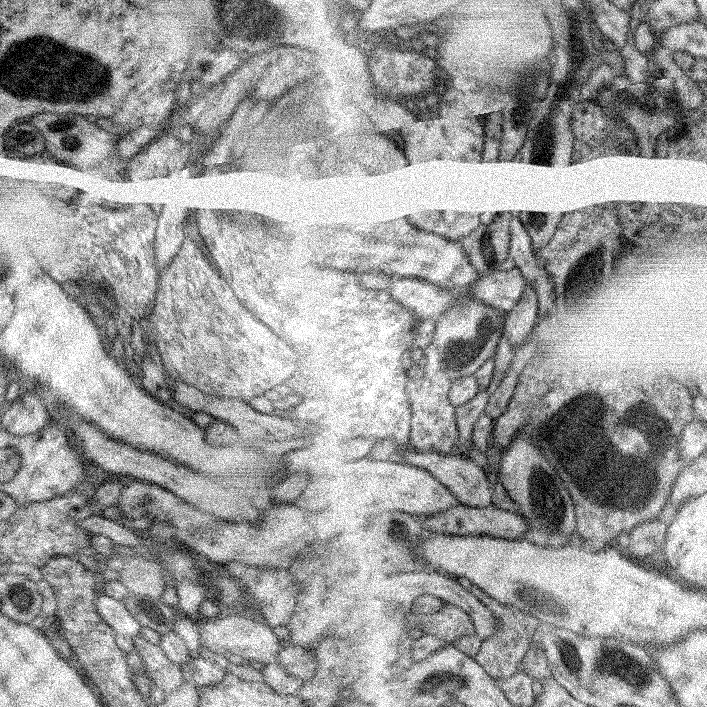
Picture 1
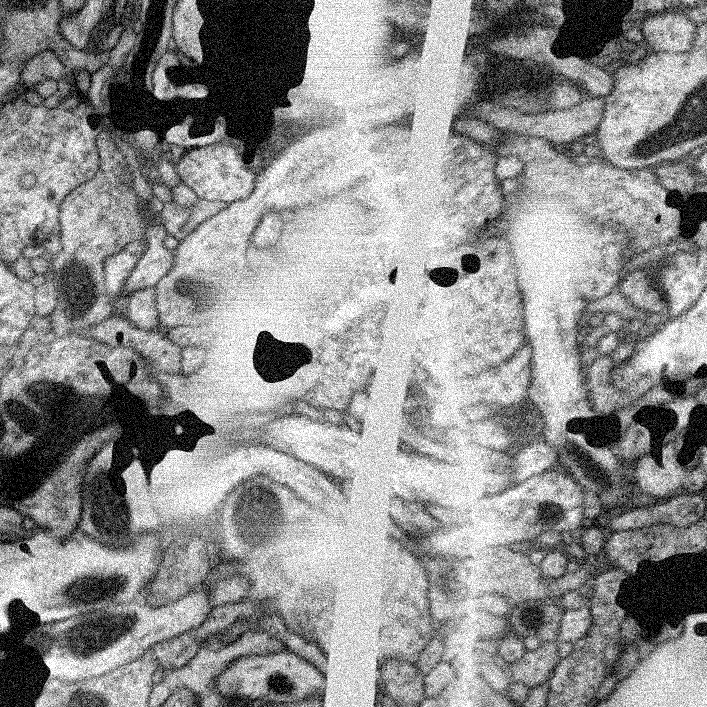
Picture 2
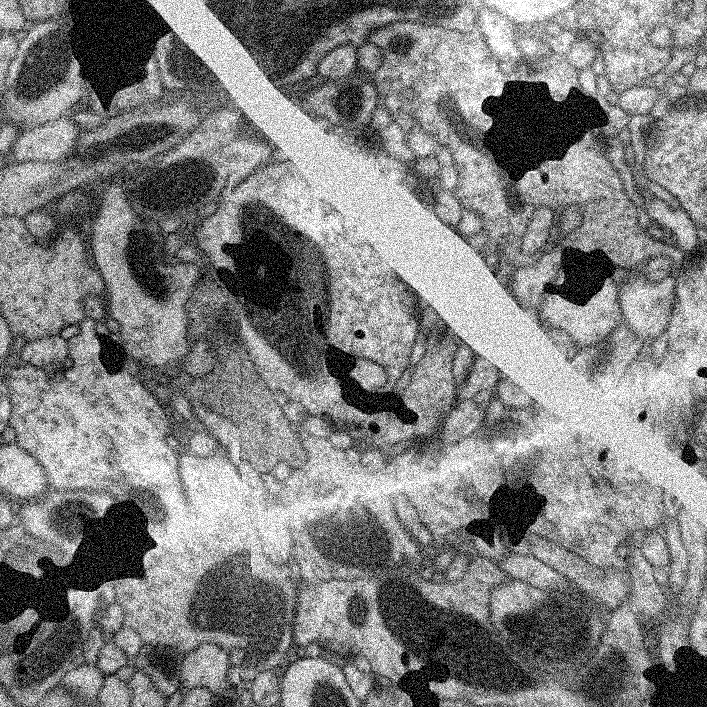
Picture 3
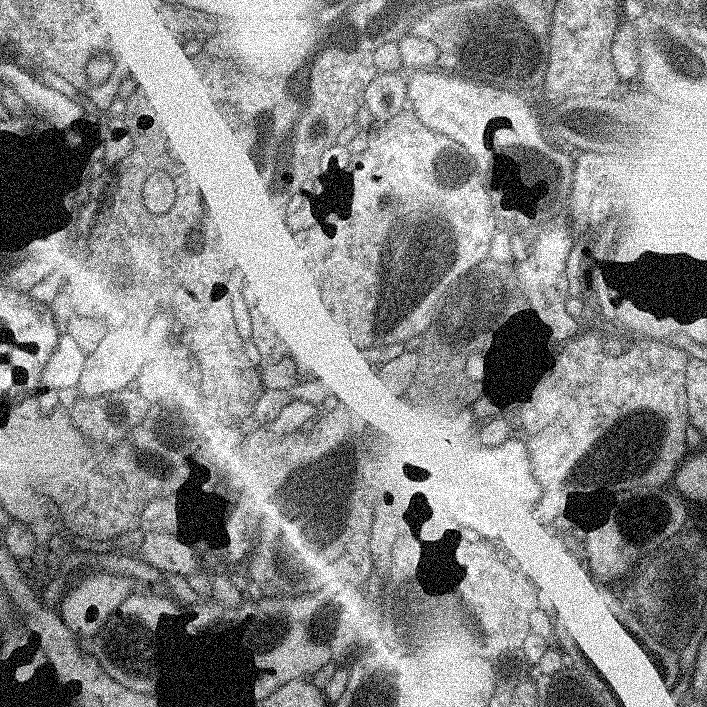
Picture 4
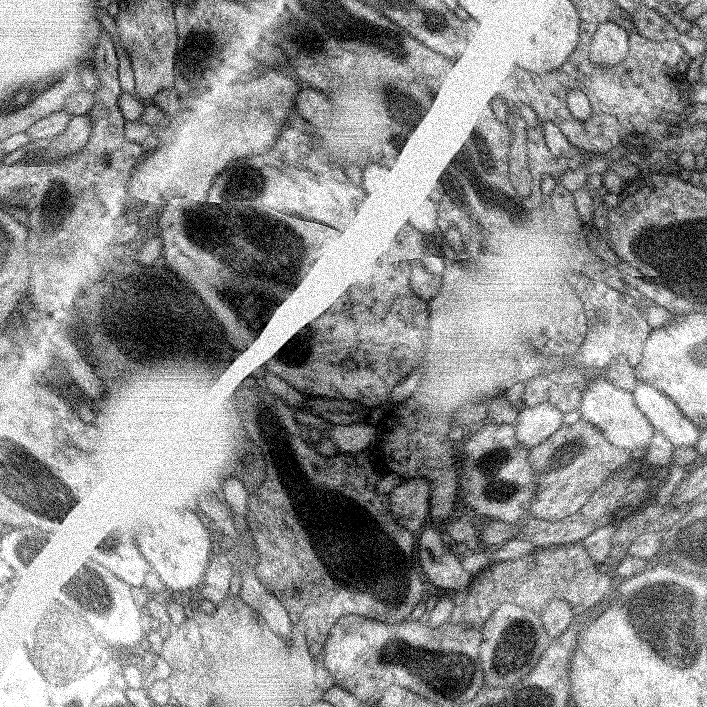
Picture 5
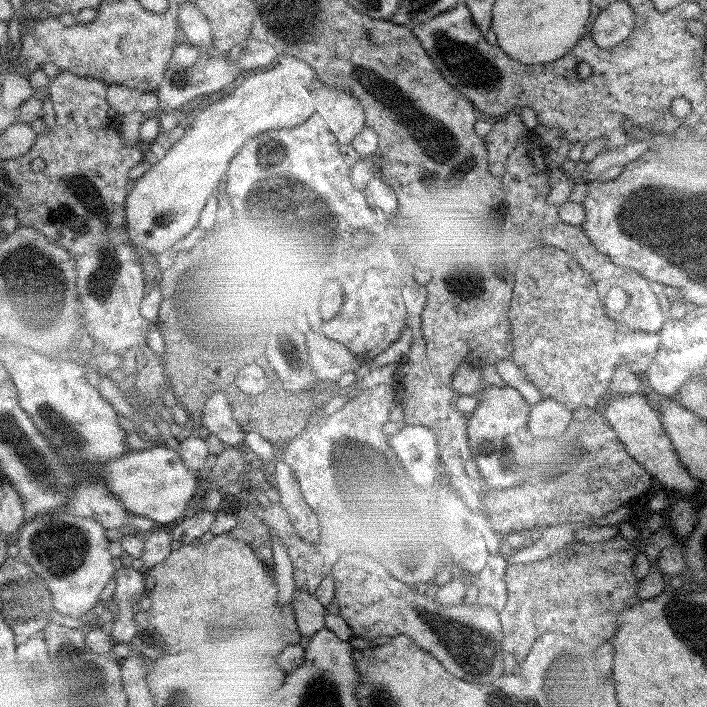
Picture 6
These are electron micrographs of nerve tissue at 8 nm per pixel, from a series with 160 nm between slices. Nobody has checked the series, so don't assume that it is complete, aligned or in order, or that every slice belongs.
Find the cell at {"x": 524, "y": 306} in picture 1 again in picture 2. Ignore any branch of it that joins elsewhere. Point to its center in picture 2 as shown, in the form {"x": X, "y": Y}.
{"x": 142, "y": 309}

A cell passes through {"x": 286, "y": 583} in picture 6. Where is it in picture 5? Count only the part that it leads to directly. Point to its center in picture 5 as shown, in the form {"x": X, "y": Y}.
{"x": 253, "y": 594}

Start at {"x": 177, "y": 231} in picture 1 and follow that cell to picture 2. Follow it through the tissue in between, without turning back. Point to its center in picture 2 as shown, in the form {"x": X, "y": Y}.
{"x": 597, "y": 469}

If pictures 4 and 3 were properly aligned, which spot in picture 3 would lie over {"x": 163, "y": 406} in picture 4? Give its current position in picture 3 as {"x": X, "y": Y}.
{"x": 511, "y": 422}

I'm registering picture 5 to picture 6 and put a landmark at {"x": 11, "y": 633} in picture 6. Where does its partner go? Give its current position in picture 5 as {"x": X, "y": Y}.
{"x": 51, "y": 685}

